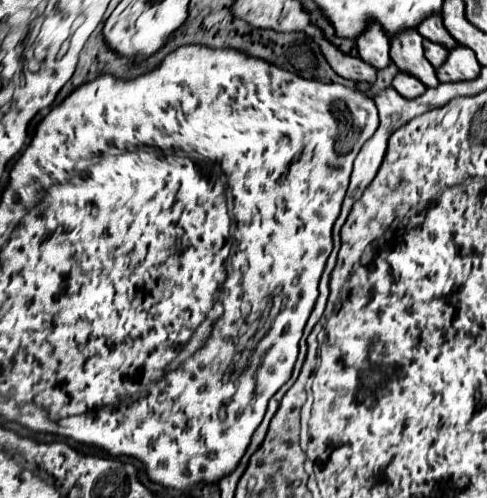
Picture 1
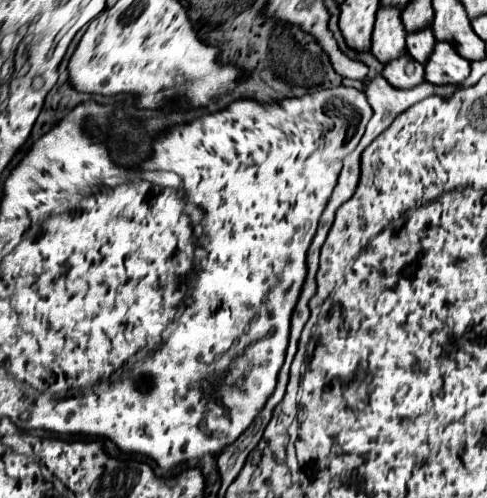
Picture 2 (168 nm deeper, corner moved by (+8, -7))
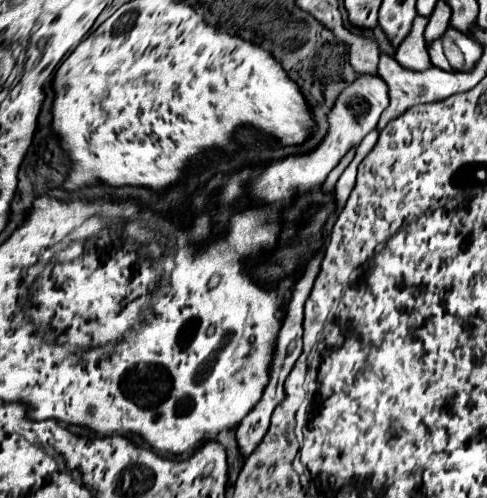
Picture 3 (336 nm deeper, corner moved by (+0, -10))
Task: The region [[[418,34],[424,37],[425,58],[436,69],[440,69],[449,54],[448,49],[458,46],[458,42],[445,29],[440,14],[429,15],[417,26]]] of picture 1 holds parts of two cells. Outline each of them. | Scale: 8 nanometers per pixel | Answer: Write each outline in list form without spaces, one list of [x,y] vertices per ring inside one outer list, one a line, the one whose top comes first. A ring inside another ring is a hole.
[[[440,14],[429,15],[419,23],[416,29],[424,39],[431,40],[433,43],[443,44],[447,49],[453,49],[454,46],[458,46],[458,42],[454,41],[451,34],[445,29]]]
[[[424,39],[423,45],[425,58],[429,60],[433,67],[440,69],[440,66],[447,60],[449,54],[447,47],[443,46],[443,44],[433,43],[427,39]]]

